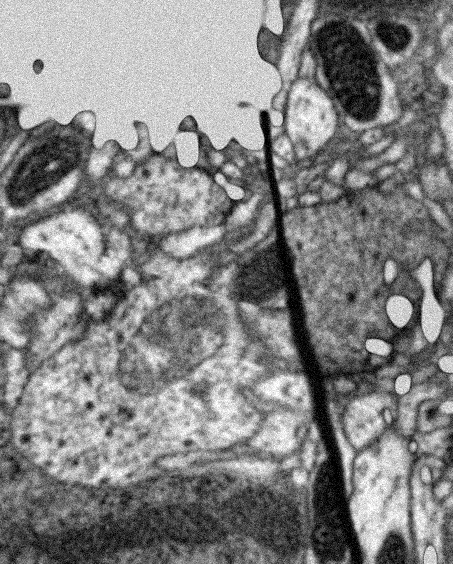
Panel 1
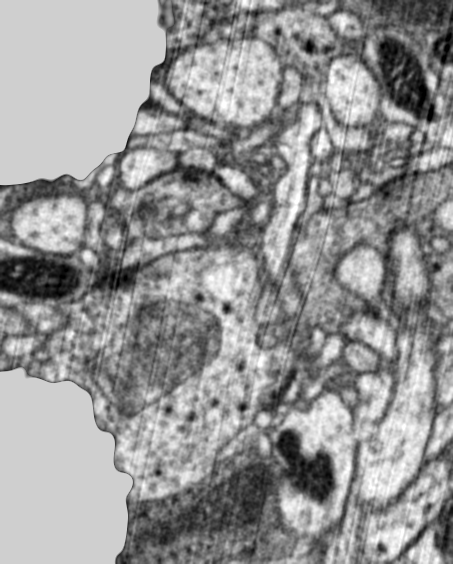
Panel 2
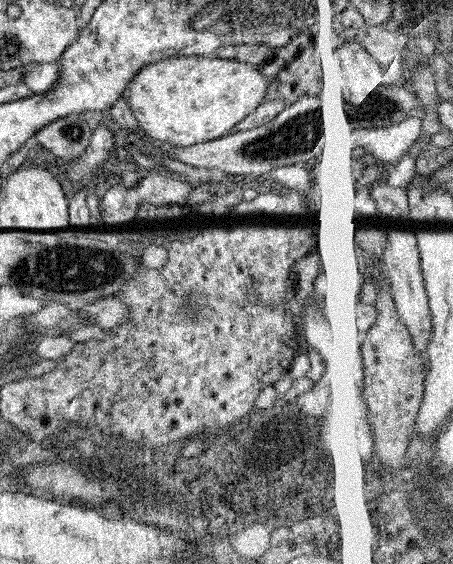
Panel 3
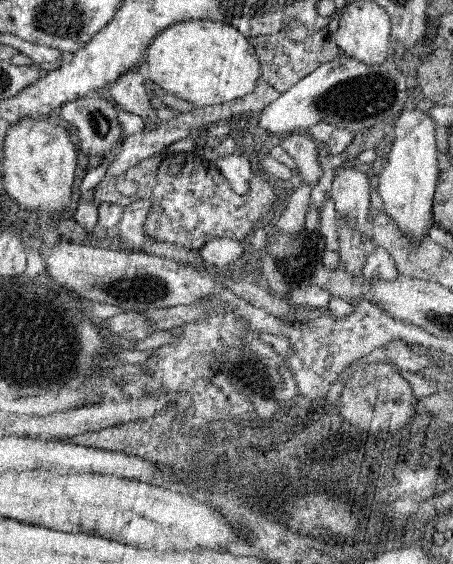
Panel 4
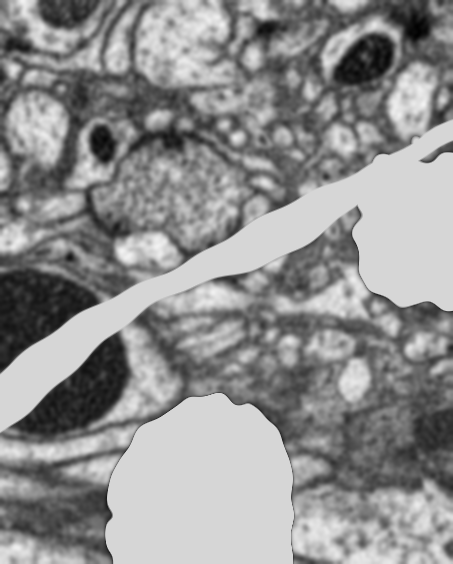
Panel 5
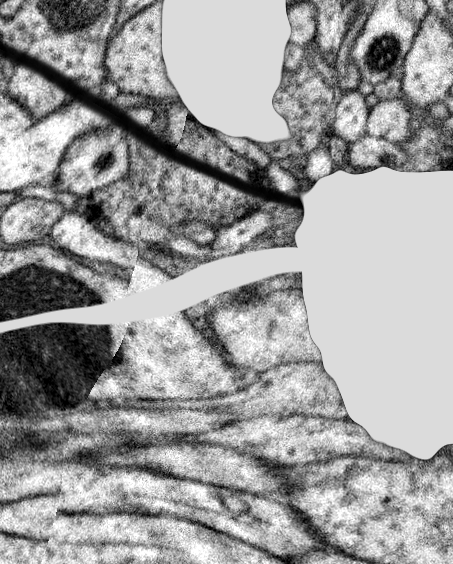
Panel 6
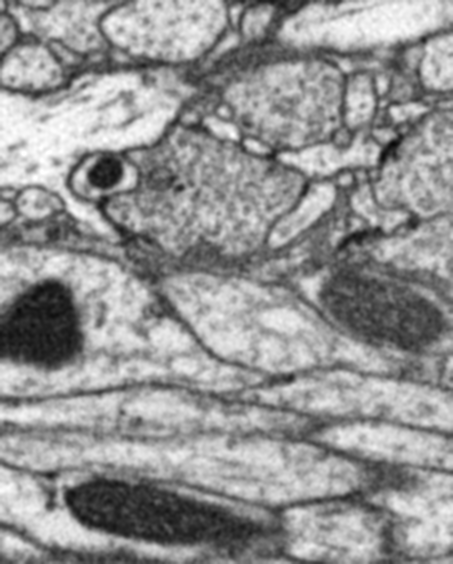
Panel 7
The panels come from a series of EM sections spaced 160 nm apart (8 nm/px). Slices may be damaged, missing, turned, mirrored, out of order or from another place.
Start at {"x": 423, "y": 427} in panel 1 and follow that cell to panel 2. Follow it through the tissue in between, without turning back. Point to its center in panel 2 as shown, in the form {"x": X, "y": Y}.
{"x": 450, "y": 371}

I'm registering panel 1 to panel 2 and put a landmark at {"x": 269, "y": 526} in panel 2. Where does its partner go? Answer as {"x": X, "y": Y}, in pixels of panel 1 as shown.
{"x": 314, "y": 535}

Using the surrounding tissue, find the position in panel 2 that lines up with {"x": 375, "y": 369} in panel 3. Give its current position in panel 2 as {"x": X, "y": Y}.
{"x": 349, "y": 396}

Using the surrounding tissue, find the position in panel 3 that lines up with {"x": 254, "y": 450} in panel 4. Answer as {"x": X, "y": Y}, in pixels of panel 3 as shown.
{"x": 254, "y": 420}

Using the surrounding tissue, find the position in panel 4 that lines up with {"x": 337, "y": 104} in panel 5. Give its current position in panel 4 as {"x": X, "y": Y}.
{"x": 348, "y": 124}

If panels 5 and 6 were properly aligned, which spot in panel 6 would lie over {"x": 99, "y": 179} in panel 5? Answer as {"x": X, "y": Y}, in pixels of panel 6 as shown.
{"x": 97, "y": 170}

